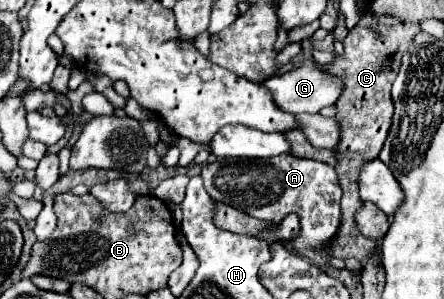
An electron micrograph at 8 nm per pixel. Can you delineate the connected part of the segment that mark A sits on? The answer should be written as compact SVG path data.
M274 156L268 160L254 160L254 158L232 158L232 160L214 160L210 164L204 164L200 172L204 180L204 188L210 194L212 200L230 204L258 220L266 222L276 222L280 224L284 216L296 214L300 218L300 232L296 240L292 240L292 250L310 258L314 266L318 268L330 268L330 252L326 250L330 246L330 240L336 236L340 222L342 222L342 210L340 210L340 198L342 198L342 188L340 182L336 180L336 172L330 164L316 162L316 160L306 160L306 158L296 158L296 156Z

